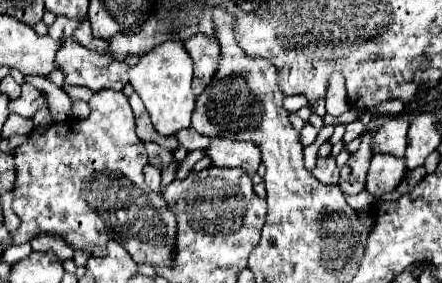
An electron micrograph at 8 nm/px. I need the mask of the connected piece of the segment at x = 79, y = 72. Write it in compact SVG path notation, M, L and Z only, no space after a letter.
M68 38L58 50L56 60L66 76L66 84L86 86L92 92L100 92L100 90L124 90L124 86L128 84L128 70L136 64L138 56L118 62L110 56L106 58L106 54L88 50L76 44L72 38Z

